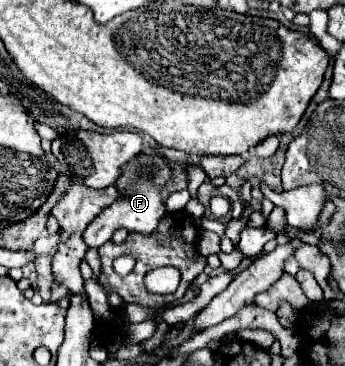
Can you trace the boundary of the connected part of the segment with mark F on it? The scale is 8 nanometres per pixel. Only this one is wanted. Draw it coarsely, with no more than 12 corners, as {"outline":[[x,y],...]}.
{"outline":[[160,145],[122,167],[116,203],[84,231],[98,249],[118,229],[152,235],[172,167]]}

